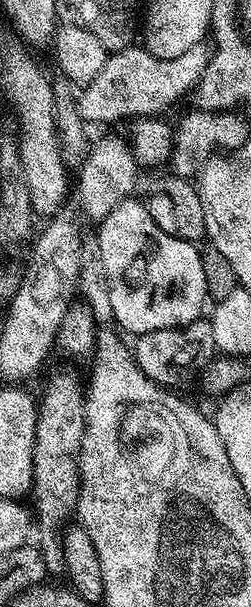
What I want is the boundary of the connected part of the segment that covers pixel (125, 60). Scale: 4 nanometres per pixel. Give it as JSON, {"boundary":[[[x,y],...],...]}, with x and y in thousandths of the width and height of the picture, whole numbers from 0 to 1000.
{"boundary":[[[825,68],[773,72],[773,79],[725,86],[725,92],[633,96],[570,74],[530,72],[494,82],[434,87],[406,119],[375,125],[311,155],[319,189],[339,203],[462,201],[474,194],[538,198],[578,191],[633,189],[661,175],[701,166],[781,140],[829,104],[837,76]]]}

